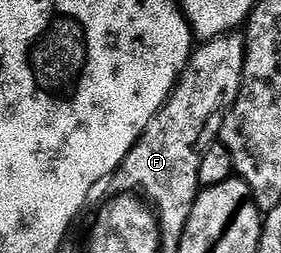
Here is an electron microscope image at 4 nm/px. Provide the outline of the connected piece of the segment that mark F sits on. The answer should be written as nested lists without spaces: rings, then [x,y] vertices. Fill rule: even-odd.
[[[229,34],[219,36],[217,40],[201,43],[193,51],[188,64],[184,67],[183,74],[172,91],[168,101],[164,103],[160,112],[144,128],[140,140],[130,150],[128,157],[117,166],[115,172],[102,182],[94,182],[91,194],[93,201],[103,201],[105,198],[115,197],[117,194],[136,194],[140,191],[141,197],[149,196],[156,203],[155,211],[158,219],[165,229],[172,230],[182,226],[191,216],[191,210],[196,202],[196,197],[202,191],[200,183],[200,167],[204,157],[204,149],[209,143],[208,135],[219,129],[223,119],[232,110],[236,103],[240,87],[244,84],[244,36]]]

